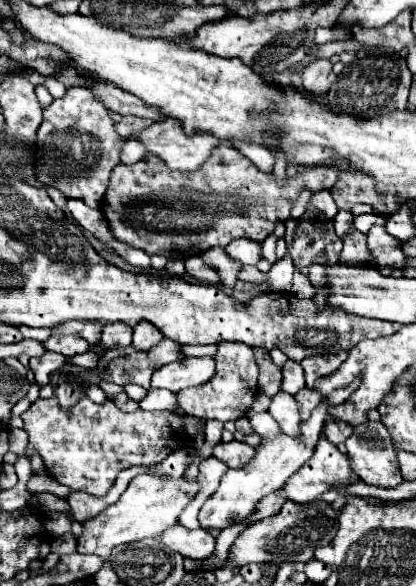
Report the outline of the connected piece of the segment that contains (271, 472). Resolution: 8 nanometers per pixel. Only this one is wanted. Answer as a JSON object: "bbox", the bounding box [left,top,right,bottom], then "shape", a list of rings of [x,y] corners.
{"bbox":[198,377,360,529],"shape":[[[358,377],[356,381],[352,381],[350,385],[346,385],[346,387],[342,387],[342,389],[336,389],[336,391],[332,391],[328,397],[324,397],[322,403],[312,411],[312,417],[310,417],[308,421],[302,421],[302,423],[300,423],[300,431],[302,431],[302,435],[300,435],[298,439],[288,437],[288,435],[284,435],[284,433],[280,433],[278,437],[272,437],[272,439],[270,439],[270,437],[260,437],[260,445],[256,447],[256,455],[246,463],[246,467],[242,467],[242,469],[228,469],[228,471],[222,475],[220,487],[218,487],[216,493],[204,503],[204,507],[200,509],[200,515],[198,515],[200,525],[202,525],[204,529],[224,529],[224,527],[230,525],[232,519],[246,519],[246,517],[250,517],[250,515],[254,513],[258,501],[260,501],[264,495],[278,491],[278,489],[288,481],[288,477],[294,475],[294,473],[296,473],[296,471],[298,471],[298,469],[300,469],[300,467],[312,457],[312,453],[314,453],[314,445],[316,445],[316,441],[320,439],[322,427],[324,427],[324,423],[326,423],[326,413],[328,413],[328,409],[330,409],[332,405],[340,405],[340,403],[344,403],[344,401],[346,401],[346,399],[358,389],[358,381],[360,381],[360,377]]]}

